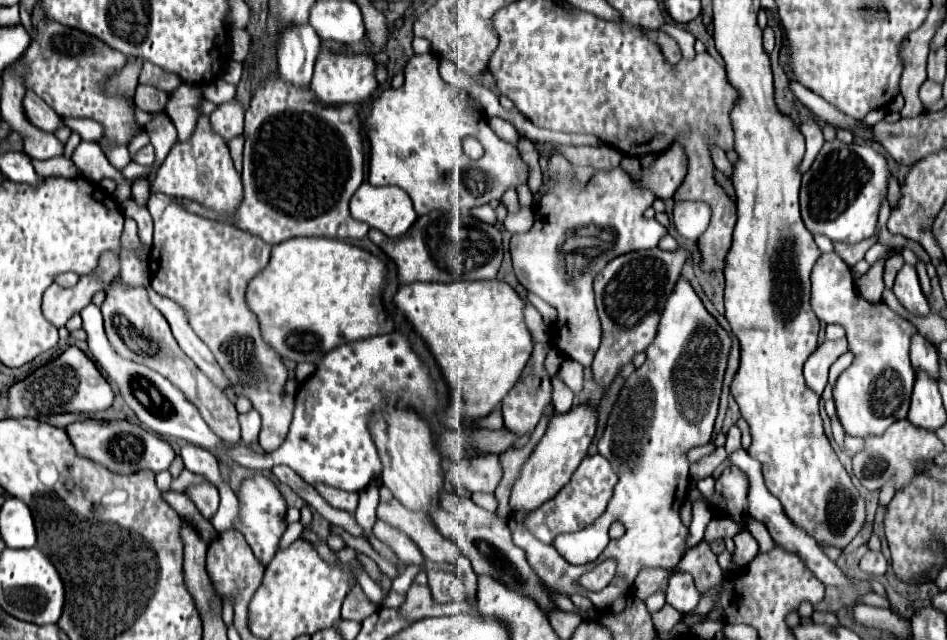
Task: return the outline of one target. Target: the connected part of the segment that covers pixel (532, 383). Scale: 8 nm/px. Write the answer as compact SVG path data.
M549 344L534 345L533 372L503 400L505 428L509 428L517 436L531 434L543 414L543 408L551 402L551 376L543 368L543 360L548 352Z

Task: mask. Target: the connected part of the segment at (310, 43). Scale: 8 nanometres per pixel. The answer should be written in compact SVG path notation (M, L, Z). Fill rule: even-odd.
M303 24L301 28L289 28L289 32L281 34L281 40L277 40L275 46L279 74L291 84L309 84L317 52L321 50L321 38L317 32L309 28L309 24Z

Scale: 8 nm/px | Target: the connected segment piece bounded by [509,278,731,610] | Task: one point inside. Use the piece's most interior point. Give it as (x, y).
(668, 406)

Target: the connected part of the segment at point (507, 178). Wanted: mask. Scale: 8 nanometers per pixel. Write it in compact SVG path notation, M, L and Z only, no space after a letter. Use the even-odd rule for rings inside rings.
M435 54L413 56L413 58L409 60L409 64L407 64L407 68L405 68L405 84L403 84L401 88L397 88L397 90L387 88L387 90L383 90L383 92L373 100L373 106L371 106L371 110L369 110L369 118L367 118L367 128L369 128L369 140L371 140L369 182L371 182L373 186L399 186L399 188L403 188L403 190L409 194L409 198L413 200L415 212L417 212L419 216L423 216L425 212L431 212L433 208L441 208L441 210L445 210L445 202L451 202L455 210L461 210L461 208L469 208L469 210L471 210L471 208L477 208L477 206L489 204L489 200L499 200L499 198L503 196L505 190L509 190L509 188L517 188L517 186L521 186L521 184L527 184L527 178L529 178L529 166L521 160L517 148L511 146L509 142L501 140L501 138L499 138L499 136L487 126L487 120L483 118L477 110L473 110L465 100L461 100L461 90L457 90L457 88L449 86L447 82L443 82L443 78L439 76L439 60L437 60ZM465 136L475 136L475 138L483 144L485 154L483 154L479 160L471 160L471 158L463 152L461 142L463 142Z

